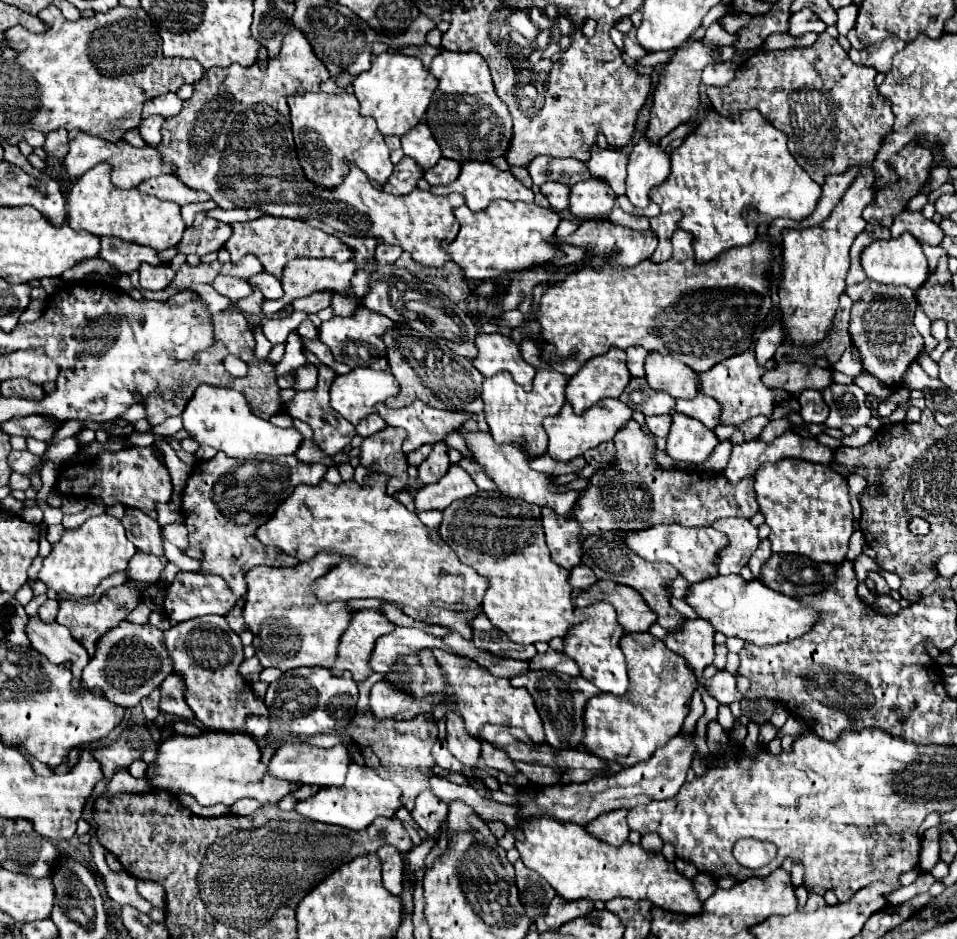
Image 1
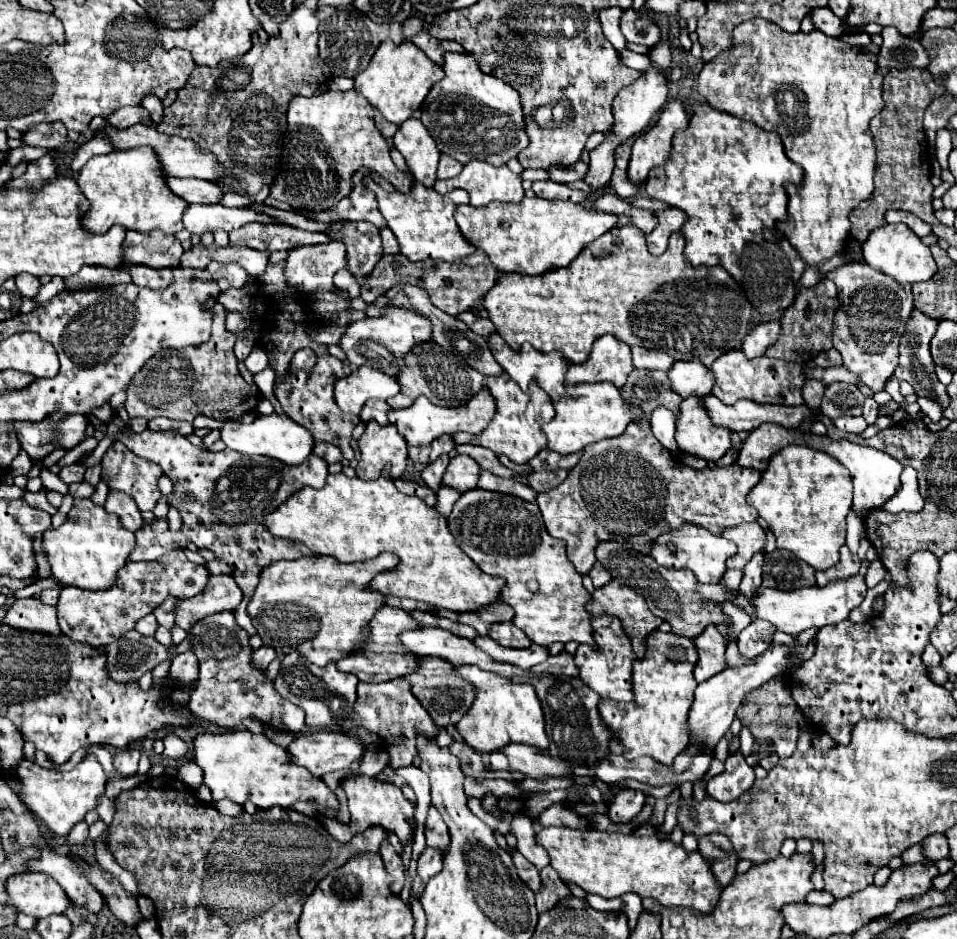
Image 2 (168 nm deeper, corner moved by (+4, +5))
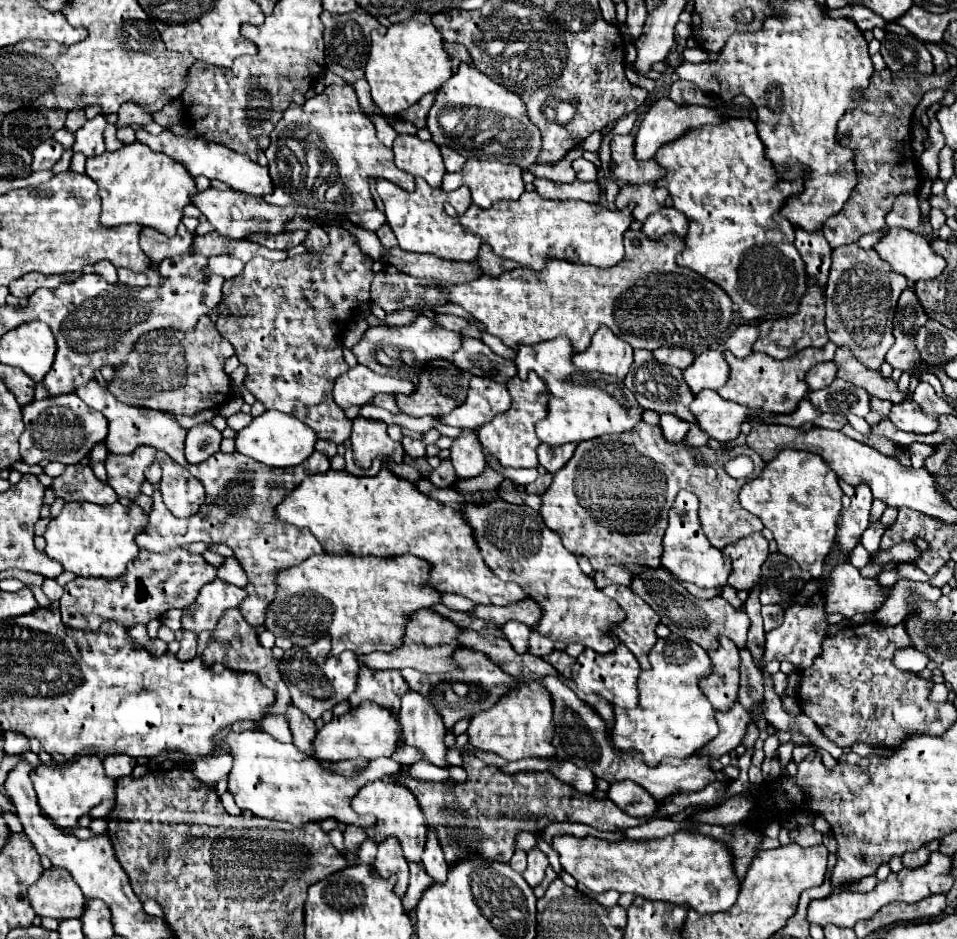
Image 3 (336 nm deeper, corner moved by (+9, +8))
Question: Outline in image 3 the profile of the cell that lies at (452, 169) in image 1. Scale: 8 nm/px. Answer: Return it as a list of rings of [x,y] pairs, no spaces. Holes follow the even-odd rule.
[[[441,146],[441,154],[443,154],[443,160],[445,160],[447,172],[459,172],[459,170],[463,168],[465,158],[463,158],[459,152],[451,150],[449,146]]]

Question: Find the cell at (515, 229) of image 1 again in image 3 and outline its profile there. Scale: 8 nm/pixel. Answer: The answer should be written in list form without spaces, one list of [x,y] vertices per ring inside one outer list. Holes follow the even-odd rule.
[[[523,192],[517,202],[495,202],[495,206],[489,208],[473,204],[463,216],[459,216],[459,222],[465,230],[481,236],[501,258],[511,258],[533,270],[543,270],[543,266],[555,258],[575,260],[575,254],[579,264],[611,268],[625,258],[623,234],[633,222],[633,208],[635,202],[623,210],[609,210],[599,204],[547,200],[537,192]]]

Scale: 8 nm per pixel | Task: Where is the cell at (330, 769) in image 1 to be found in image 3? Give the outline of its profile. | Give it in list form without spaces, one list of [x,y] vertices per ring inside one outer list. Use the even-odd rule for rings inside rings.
[[[361,702],[351,712],[343,716],[335,716],[329,724],[325,724],[319,730],[313,746],[315,746],[315,754],[329,762],[347,760],[347,758],[373,760],[379,756],[391,756],[401,740],[403,740],[403,732],[397,714],[391,714],[391,710],[387,710],[385,706],[375,706],[375,702]]]

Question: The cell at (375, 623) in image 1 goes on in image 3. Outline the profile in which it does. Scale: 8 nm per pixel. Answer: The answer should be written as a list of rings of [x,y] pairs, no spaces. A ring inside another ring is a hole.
[[[419,610],[413,614],[411,622],[407,624],[407,636],[403,646],[397,650],[385,654],[385,652],[373,652],[365,656],[365,664],[373,670],[403,670],[403,668],[415,668],[419,672],[431,674],[431,672],[447,672],[455,670],[455,662],[451,662],[451,654],[461,648],[459,646],[459,634],[463,630],[449,618],[437,614],[435,610]]]

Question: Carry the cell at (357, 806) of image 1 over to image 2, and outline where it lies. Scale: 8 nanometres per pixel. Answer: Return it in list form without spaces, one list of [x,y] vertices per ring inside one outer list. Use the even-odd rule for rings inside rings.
[[[348,777],[342,783],[342,789],[348,797],[348,805],[350,805],[350,823],[340,823],[334,817],[328,815],[318,815],[316,819],[326,827],[326,831],[330,835],[334,835],[340,843],[348,843],[352,839],[352,835],[362,833],[364,829],[368,829],[370,825],[380,825],[390,833],[396,833],[400,837],[402,843],[408,843],[412,839],[412,827],[408,823],[410,817],[414,817],[414,805],[402,795],[400,787],[392,785],[392,783],[380,783],[372,777]]]

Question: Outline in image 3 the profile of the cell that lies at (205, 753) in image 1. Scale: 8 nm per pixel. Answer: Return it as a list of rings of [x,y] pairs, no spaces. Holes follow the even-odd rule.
[[[247,730],[241,734],[229,732],[229,736],[225,738],[225,744],[229,744],[231,748],[231,756],[235,760],[235,766],[229,774],[229,792],[233,794],[237,806],[241,810],[251,810],[255,816],[261,818],[273,818],[273,820],[283,820],[283,822],[291,822],[295,828],[303,826],[305,822],[319,822],[319,820],[327,820],[333,818],[339,824],[353,824],[357,828],[371,828],[375,826],[375,816],[373,814],[357,814],[351,808],[351,798],[367,784],[367,782],[375,782],[379,778],[387,778],[389,774],[399,772],[401,764],[397,764],[391,758],[375,758],[369,760],[367,768],[363,768],[357,776],[347,778],[343,774],[331,774],[325,772],[317,760],[305,756],[303,752],[299,752],[293,744],[283,744],[277,742],[273,736],[269,736],[263,730]]]

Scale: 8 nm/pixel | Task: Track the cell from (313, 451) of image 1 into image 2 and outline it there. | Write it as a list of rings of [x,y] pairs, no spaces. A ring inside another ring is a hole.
[[[316,441],[316,449],[312,453],[322,457],[322,459],[326,459],[326,463],[340,463],[344,459],[342,451],[336,445],[332,445],[332,443],[318,443]]]

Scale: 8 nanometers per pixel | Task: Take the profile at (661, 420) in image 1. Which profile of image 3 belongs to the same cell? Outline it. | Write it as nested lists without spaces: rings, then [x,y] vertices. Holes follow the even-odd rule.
[[[661,414],[661,428],[663,428],[663,434],[665,434],[667,440],[681,442],[687,436],[691,424],[689,422],[683,422],[675,414]]]

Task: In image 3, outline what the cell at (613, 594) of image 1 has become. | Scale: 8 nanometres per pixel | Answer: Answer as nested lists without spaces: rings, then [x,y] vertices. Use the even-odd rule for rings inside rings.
[[[607,586],[603,592],[627,612],[627,618],[613,628],[613,634],[635,654],[641,670],[649,670],[647,654],[657,642],[655,628],[659,624],[659,614],[627,586]]]

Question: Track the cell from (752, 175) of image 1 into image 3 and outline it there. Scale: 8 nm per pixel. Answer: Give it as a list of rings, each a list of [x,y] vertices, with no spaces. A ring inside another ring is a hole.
[[[731,118],[721,126],[703,126],[687,132],[683,138],[663,146],[655,160],[667,170],[657,182],[665,186],[673,198],[673,208],[689,220],[685,250],[677,258],[679,266],[691,268],[699,276],[721,286],[737,306],[737,312],[747,318],[791,316],[799,310],[803,292],[807,292],[807,274],[801,254],[795,250],[795,227],[779,214],[779,206],[803,190],[803,180],[784,180],[777,174],[771,160],[765,158],[765,146],[749,118]]]

